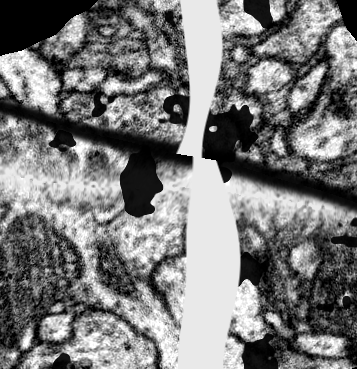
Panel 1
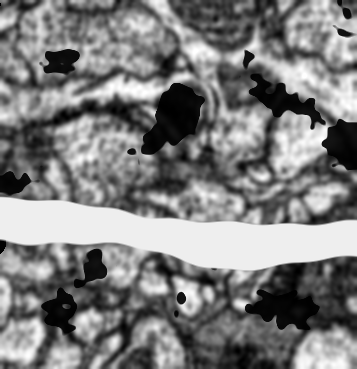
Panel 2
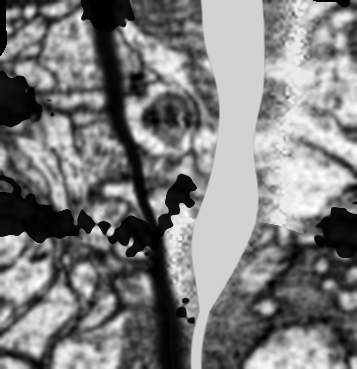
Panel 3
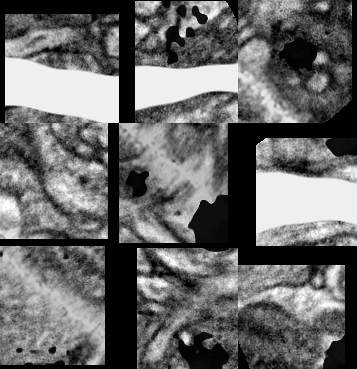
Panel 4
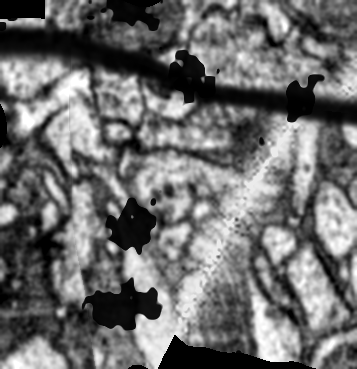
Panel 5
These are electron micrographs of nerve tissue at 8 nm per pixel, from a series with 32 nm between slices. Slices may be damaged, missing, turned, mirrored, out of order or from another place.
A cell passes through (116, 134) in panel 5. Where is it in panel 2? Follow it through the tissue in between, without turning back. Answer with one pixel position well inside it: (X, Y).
(258, 172)

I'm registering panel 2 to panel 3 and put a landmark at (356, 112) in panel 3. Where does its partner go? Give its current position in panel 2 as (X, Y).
(342, 51)

